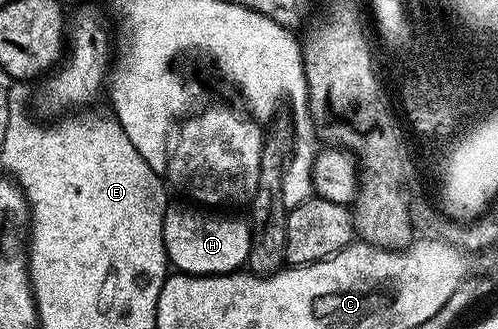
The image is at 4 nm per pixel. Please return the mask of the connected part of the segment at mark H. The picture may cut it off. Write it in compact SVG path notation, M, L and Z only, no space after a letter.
M167 205L162 221L169 265L184 274L233 274L241 271L246 266L250 247L249 221L245 217L229 218L226 212L211 212L206 208L185 205Z

